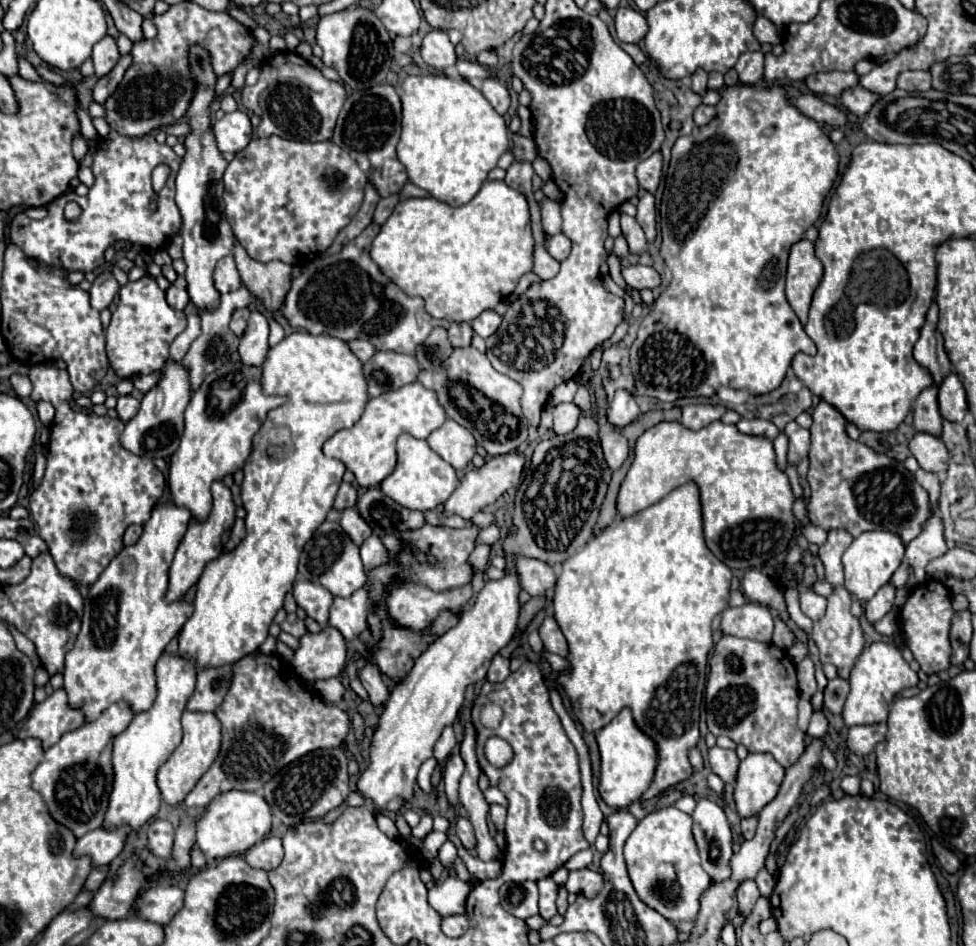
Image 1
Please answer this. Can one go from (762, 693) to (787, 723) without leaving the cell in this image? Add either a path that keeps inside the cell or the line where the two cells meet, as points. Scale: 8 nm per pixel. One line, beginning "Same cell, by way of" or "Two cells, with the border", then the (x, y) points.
Same cell, by way of (783, 720)

